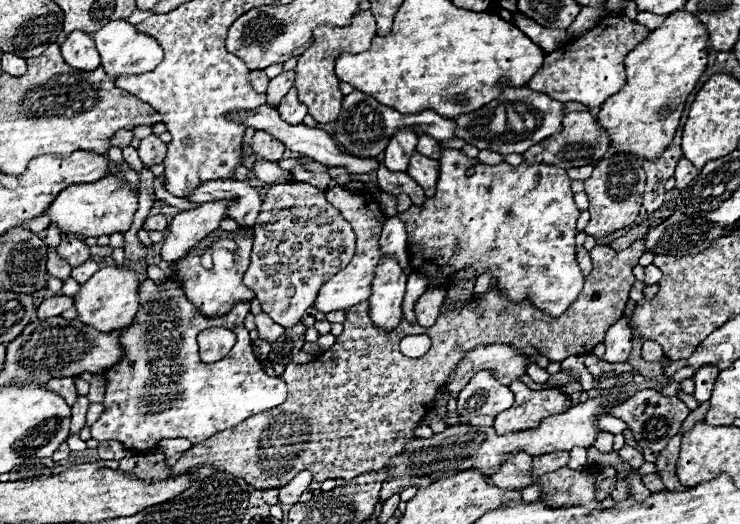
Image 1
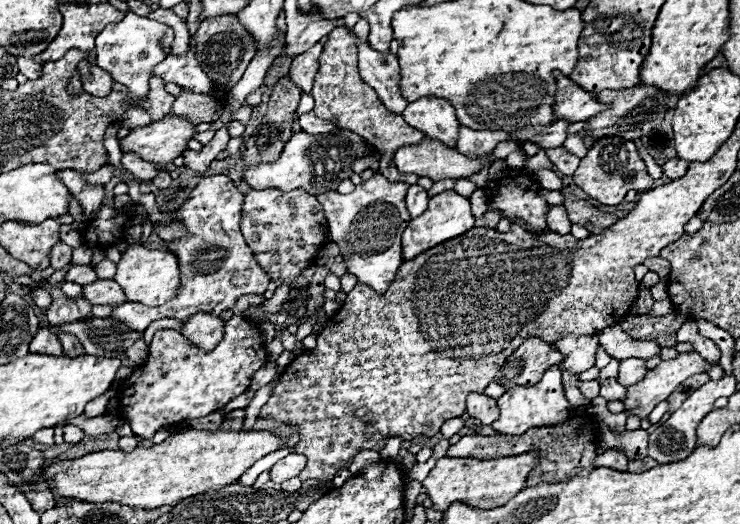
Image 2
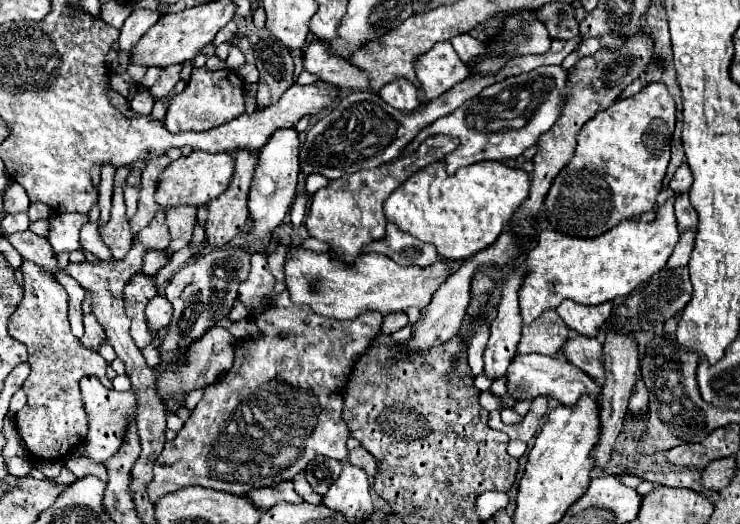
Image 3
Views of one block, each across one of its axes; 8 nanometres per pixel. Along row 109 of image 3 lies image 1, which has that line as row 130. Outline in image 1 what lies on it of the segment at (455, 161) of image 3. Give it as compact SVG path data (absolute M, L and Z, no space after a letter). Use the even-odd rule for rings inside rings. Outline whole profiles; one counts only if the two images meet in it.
M508 86L500 98L492 100L488 106L482 106L480 110L456 118L458 132L456 136L466 140L466 144L472 144L480 150L494 150L502 156L506 154L524 154L530 146L540 142L542 138L548 138L562 130L562 118L564 118L564 104L550 98L548 94L534 92L530 88L512 88Z

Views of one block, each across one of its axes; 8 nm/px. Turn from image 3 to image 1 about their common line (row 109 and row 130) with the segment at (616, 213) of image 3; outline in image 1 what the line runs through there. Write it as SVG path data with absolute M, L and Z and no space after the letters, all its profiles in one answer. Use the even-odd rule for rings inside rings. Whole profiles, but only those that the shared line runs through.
M676 10L664 20L660 28L650 32L648 38L626 56L626 86L618 94L610 96L600 106L600 112L596 116L596 120L610 134L610 154L632 150L632 154L636 154L638 158L660 158L660 154L668 148L668 142L672 142L674 138L688 94L694 90L696 82L706 70L706 48L706 26L698 22L694 14Z

